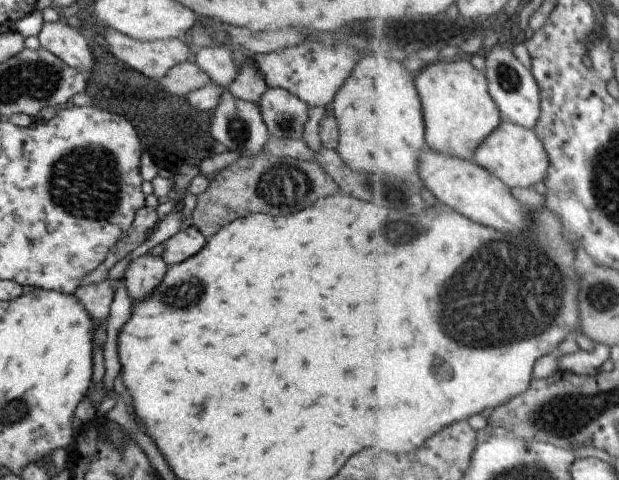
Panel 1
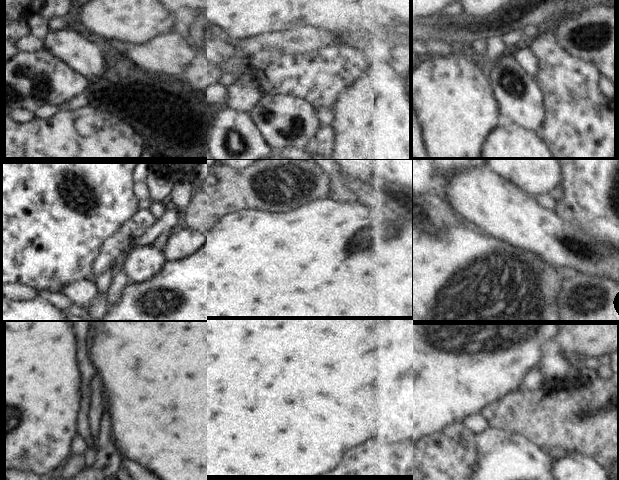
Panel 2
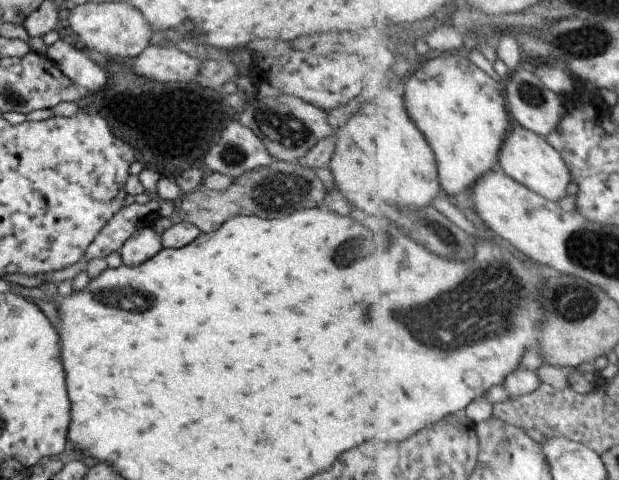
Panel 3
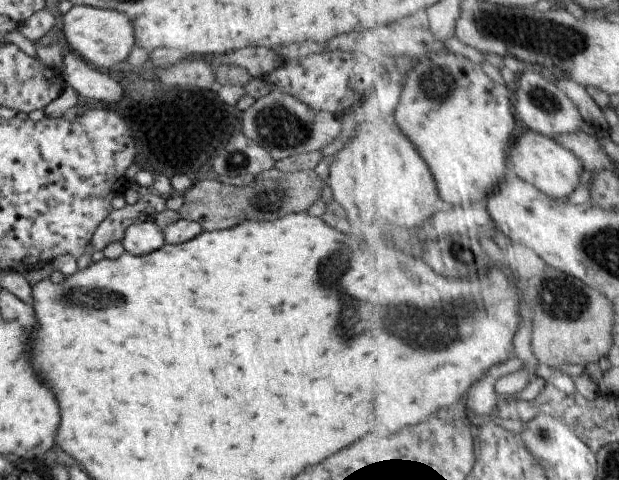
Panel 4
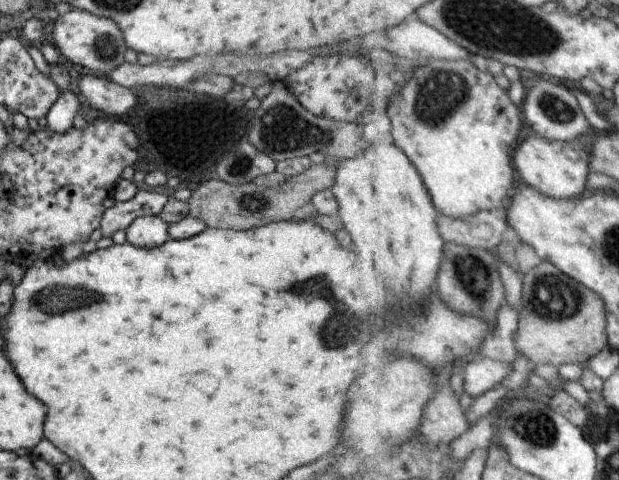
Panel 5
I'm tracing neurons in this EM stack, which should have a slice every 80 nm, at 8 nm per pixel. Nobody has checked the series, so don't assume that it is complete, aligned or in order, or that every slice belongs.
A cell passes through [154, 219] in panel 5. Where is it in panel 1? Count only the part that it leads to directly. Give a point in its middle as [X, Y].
[142, 277]

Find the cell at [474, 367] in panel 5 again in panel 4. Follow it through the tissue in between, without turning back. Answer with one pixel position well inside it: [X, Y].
[483, 397]

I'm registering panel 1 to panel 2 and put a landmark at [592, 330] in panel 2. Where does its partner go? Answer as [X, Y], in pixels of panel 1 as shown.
[595, 325]

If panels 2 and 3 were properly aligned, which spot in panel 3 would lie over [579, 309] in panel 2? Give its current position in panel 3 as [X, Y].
[580, 309]

